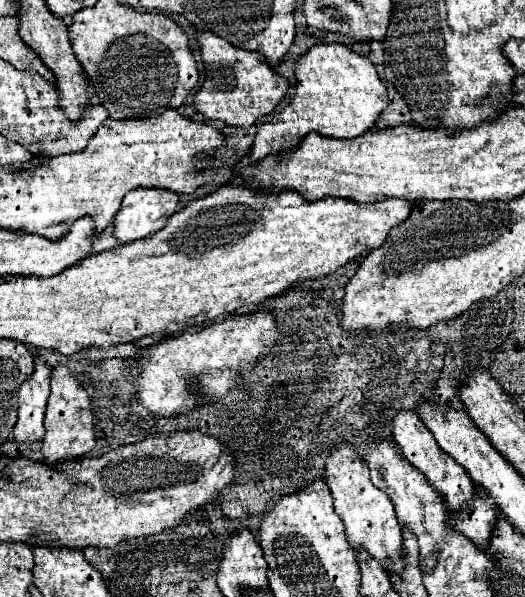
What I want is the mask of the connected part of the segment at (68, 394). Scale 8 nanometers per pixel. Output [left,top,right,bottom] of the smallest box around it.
[41,365,95,467]

